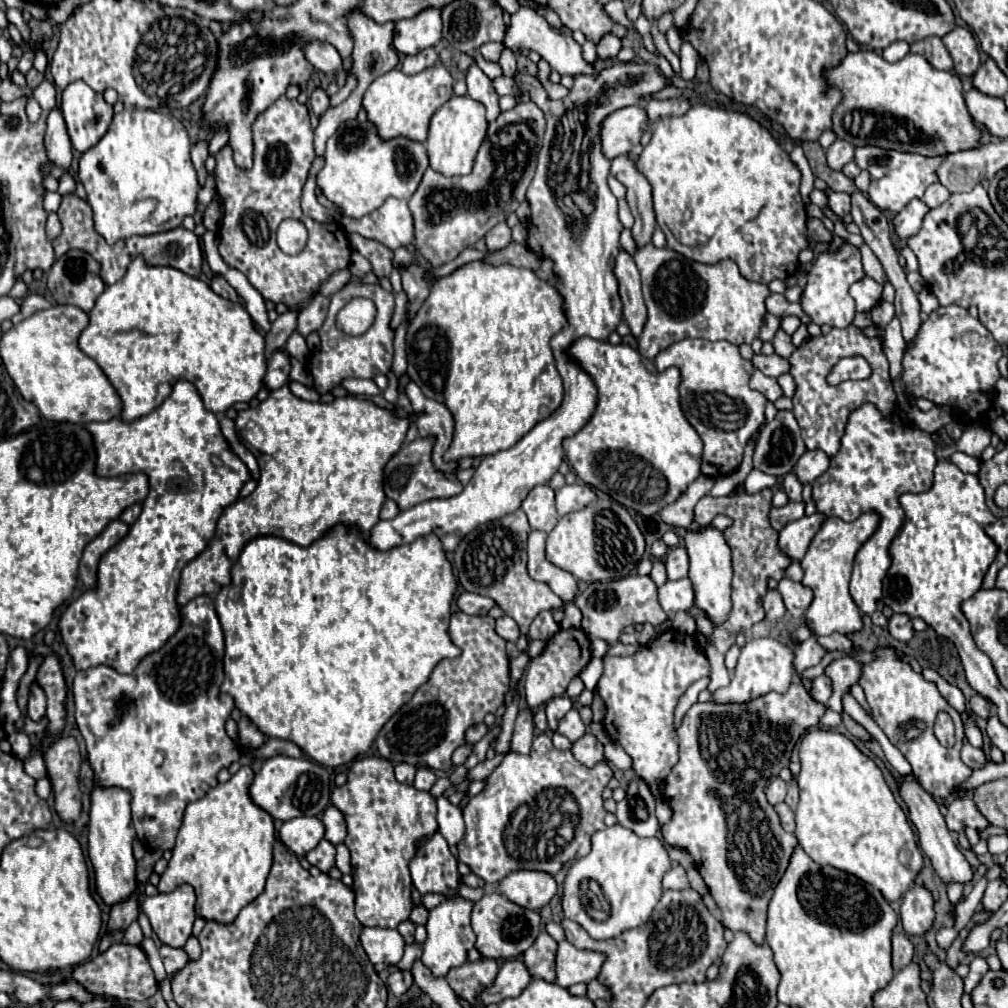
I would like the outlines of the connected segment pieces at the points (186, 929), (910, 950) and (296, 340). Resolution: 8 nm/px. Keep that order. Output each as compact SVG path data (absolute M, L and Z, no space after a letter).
M182 885L170 893L146 897L142 911L148 915L160 943L182 949L192 933L192 925L196 919L194 903L194 889L190 885Z
M894 933L892 935L892 967L894 973L898 973L902 967L906 967L912 961L914 955L914 947L910 943L910 939L902 933Z
M292 333L292 335L290 335L290 339L288 339L288 343L286 343L286 349L288 349L288 353L290 353L290 356L294 357L294 359L298 359L298 361L302 361L302 363L306 363L306 361L308 361L310 351L308 351L306 341L304 341L304 337L302 337L302 335Z

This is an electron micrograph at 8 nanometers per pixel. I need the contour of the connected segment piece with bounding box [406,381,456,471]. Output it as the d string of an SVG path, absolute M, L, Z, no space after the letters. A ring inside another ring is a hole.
M414 381L406 383L406 395L412 403L412 409L416 413L416 425L420 437L432 437L434 447L432 447L432 461L440 471L452 471L456 463L444 463L442 455L446 447L450 447L452 431L454 431L454 421L452 415L442 403L424 397L420 387Z

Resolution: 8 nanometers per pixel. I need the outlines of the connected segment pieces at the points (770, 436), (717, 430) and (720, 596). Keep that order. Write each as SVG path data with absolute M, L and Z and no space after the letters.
M780 411L772 423L768 423L754 449L754 469L782 477L794 469L806 445L800 437L800 427L790 411Z
M682 339L672 343L670 347L662 349L656 359L656 369L664 371L670 365L676 365L680 369L682 381L680 381L680 405L684 411L684 417L688 419L688 423L696 429L696 433L700 435L702 443L704 443L704 453L702 453L702 473L708 477L726 477L732 471L738 469L740 461L742 461L742 451L746 441L756 433L758 425L764 421L764 409L766 409L766 397L758 391L752 391L748 387L748 381L752 377L752 363L746 361L740 353L738 347L734 347L732 343L726 341L716 341L710 343L706 339Z
M712 525L700 529L688 529L684 545L690 557L690 581L696 593L696 605L710 615L712 623L722 623L730 613L730 579L732 579L732 551L724 539L724 533Z

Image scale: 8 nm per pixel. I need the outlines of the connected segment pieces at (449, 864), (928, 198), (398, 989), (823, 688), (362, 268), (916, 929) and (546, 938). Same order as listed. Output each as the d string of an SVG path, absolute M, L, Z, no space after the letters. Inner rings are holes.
M438 831L420 845L416 857L410 861L410 873L414 887L422 895L440 893L454 897L462 883L458 861Z
M934 183L926 189L926 193L922 195L922 203L926 203L926 207L938 207L942 205L946 199L950 197L950 193L946 191L946 187L942 187L940 183Z
M392 971L388 975L388 987L390 991L396 995L396 997L402 997L410 987L412 987L414 979L412 979L412 973L410 971Z
M820 675L820 677L812 679L812 689L810 689L810 695L812 695L818 703L826 705L826 701L828 701L830 693L832 693L832 683L830 683L830 679L828 679L826 675Z
M354 252L351 255L350 264L354 264L350 265L350 272L355 278L358 279L363 278L371 271L370 262L366 258L363 258L358 252Z
M912 885L902 899L900 917L906 933L922 935L932 927L934 921L934 899L930 889L924 885Z
M542 931L542 935L538 935L538 939L534 941L534 947L530 947L522 955L522 959L532 977L540 977L546 983L556 983L554 955L556 955L556 941L546 931Z

